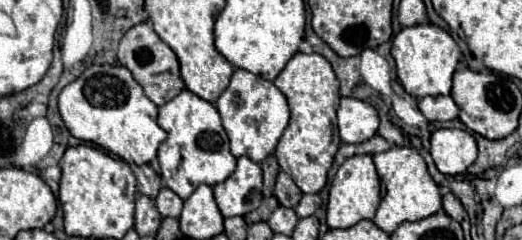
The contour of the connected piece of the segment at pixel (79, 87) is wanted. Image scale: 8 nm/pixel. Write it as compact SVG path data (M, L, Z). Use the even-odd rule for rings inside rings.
M89 65L79 79L63 87L63 91L59 93L59 113L73 137L81 141L91 141L103 147L105 151L115 153L127 163L137 163L137 165L151 163L157 155L159 143L167 137L167 133L157 125L157 105L145 97L141 85L123 65Z

